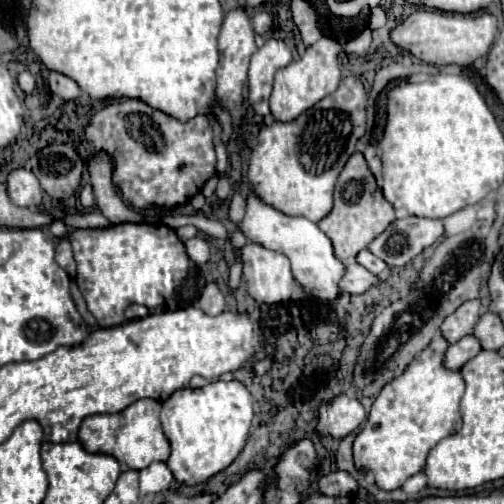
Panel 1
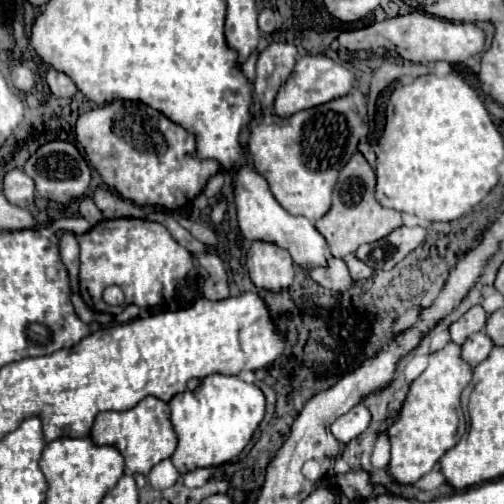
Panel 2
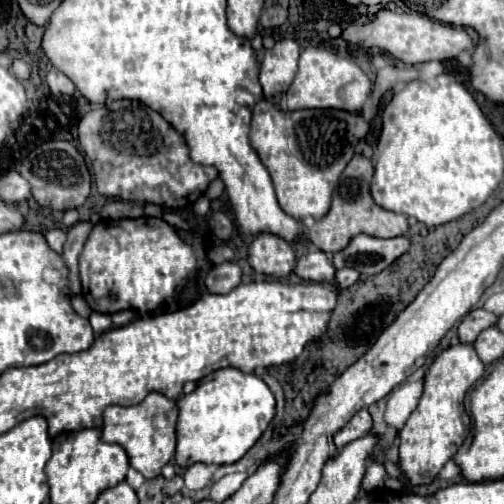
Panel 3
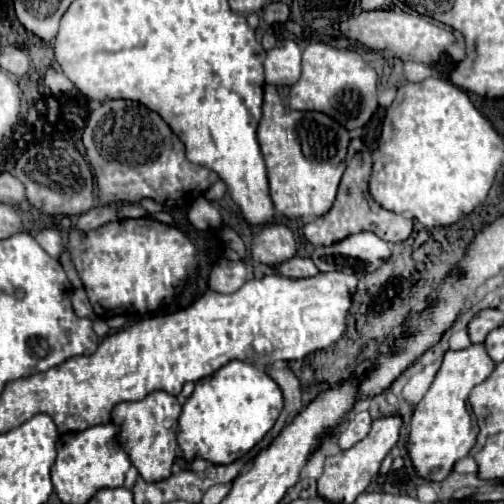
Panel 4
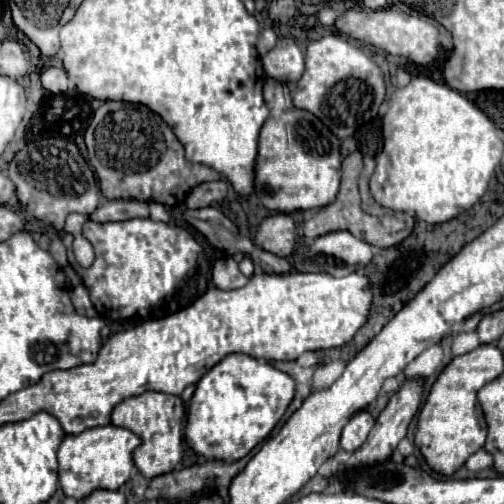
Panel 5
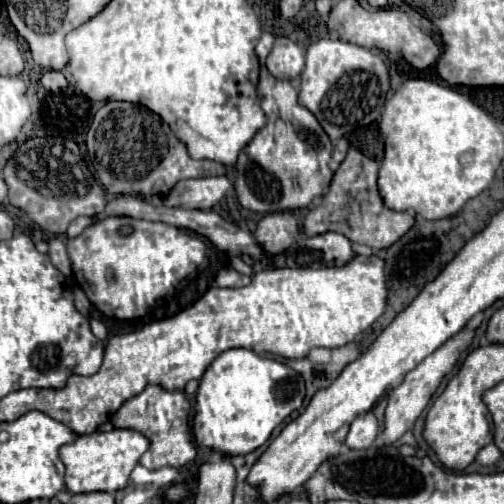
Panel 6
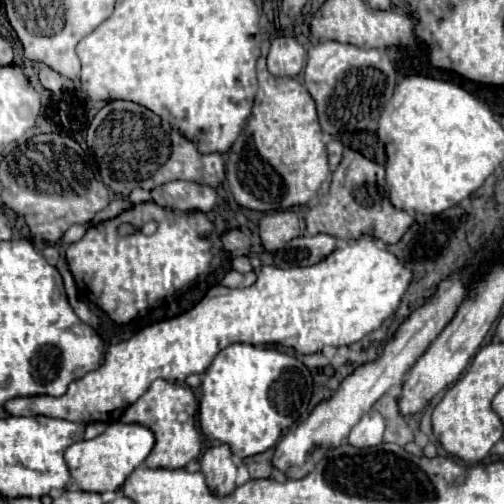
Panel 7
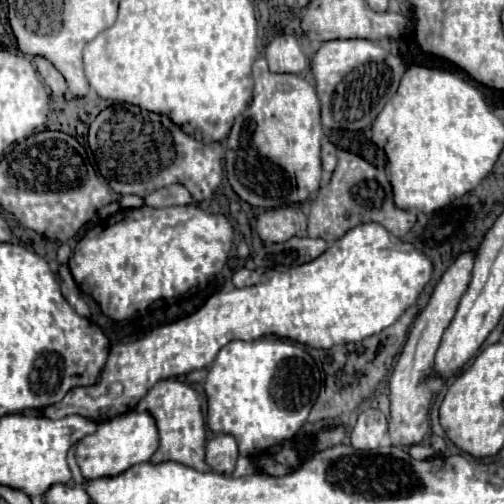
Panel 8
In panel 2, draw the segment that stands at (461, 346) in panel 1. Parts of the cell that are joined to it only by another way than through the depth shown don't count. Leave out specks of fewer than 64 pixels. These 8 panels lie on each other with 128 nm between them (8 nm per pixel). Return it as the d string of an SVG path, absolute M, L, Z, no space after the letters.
M476 332L462 344L462 356L472 366L484 362L492 350L494 350L494 342L486 332Z

